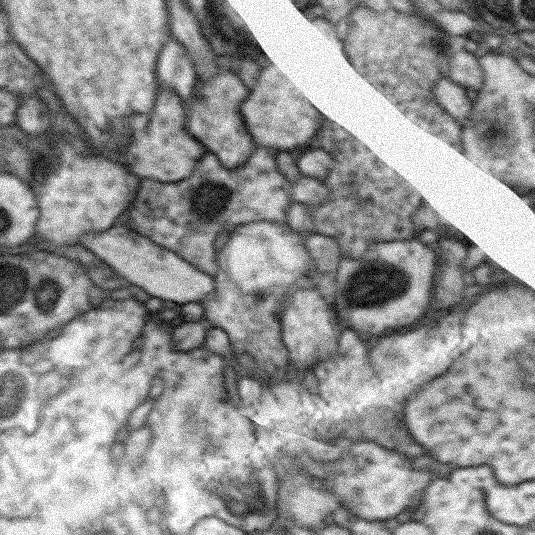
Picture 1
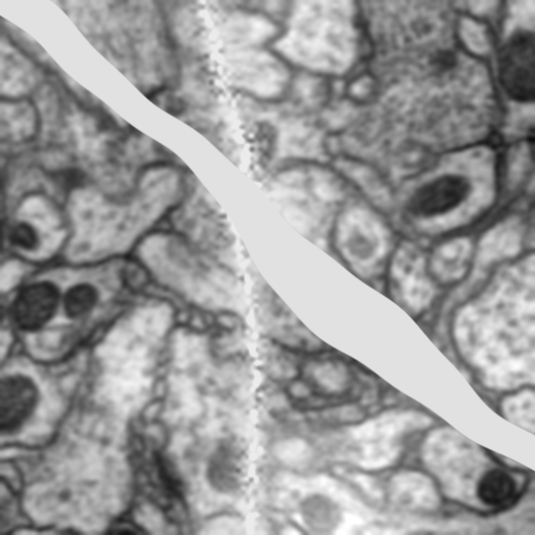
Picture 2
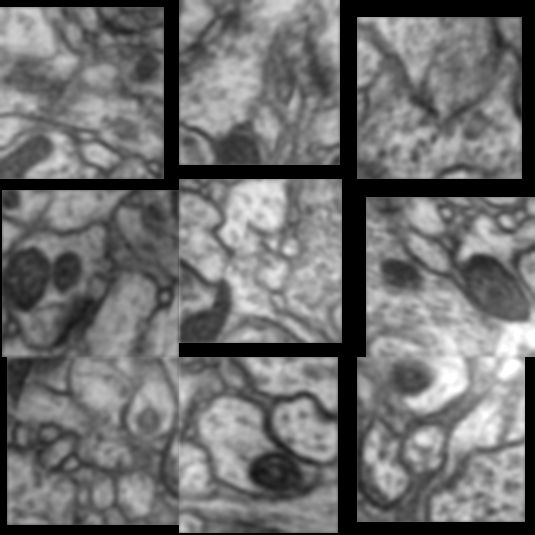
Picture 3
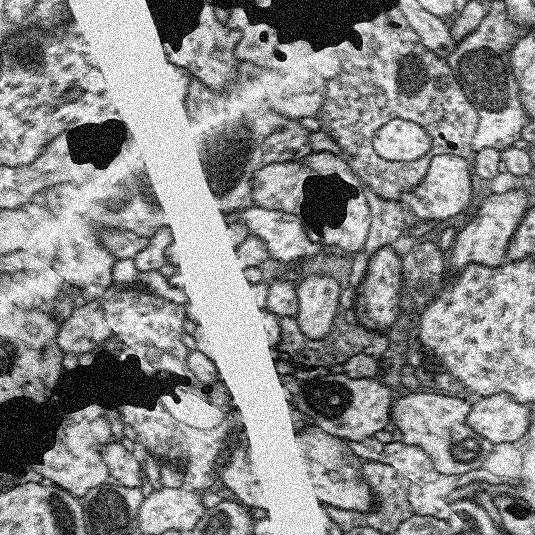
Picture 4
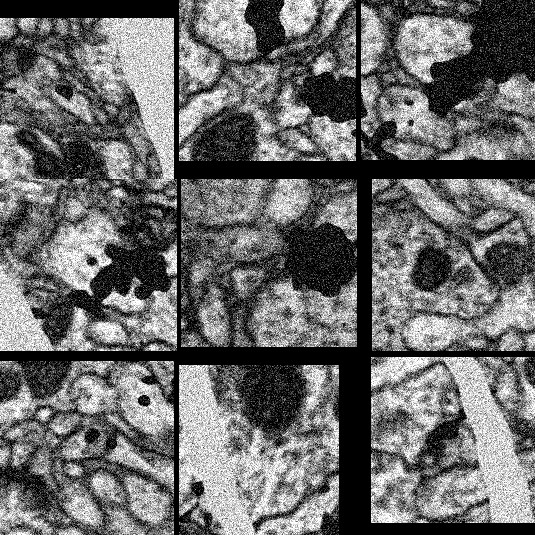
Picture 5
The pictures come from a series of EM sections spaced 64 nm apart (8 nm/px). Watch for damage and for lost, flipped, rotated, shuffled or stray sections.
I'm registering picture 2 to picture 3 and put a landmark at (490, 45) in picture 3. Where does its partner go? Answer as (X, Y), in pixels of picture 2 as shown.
(160, 38)

